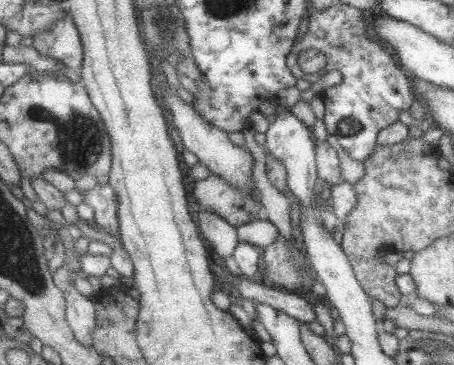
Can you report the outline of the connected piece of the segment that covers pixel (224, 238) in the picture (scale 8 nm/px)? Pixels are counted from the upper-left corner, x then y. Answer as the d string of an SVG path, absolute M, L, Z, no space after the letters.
M199 209L197 228L209 251L215 252L223 261L233 254L238 243L236 227L211 212Z

